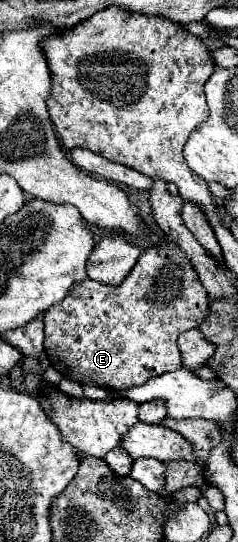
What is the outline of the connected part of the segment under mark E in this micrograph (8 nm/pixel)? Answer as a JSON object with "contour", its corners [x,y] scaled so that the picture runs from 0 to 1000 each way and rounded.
{"contour":[[[702,437],[702,452],[609,459],[559,493],[550,507],[492,530],[357,515],[307,530],[282,548],[231,559],[189,574],[189,651],[214,673],[282,699],[307,699],[340,710],[416,710],[433,718],[534,721],[550,714],[618,707],[634,696],[735,685],[761,677],[761,651],[744,640],[744,622],[811,603],[836,603],[845,592],[878,581],[878,548],[845,530],[811,489],[786,470]]]}

